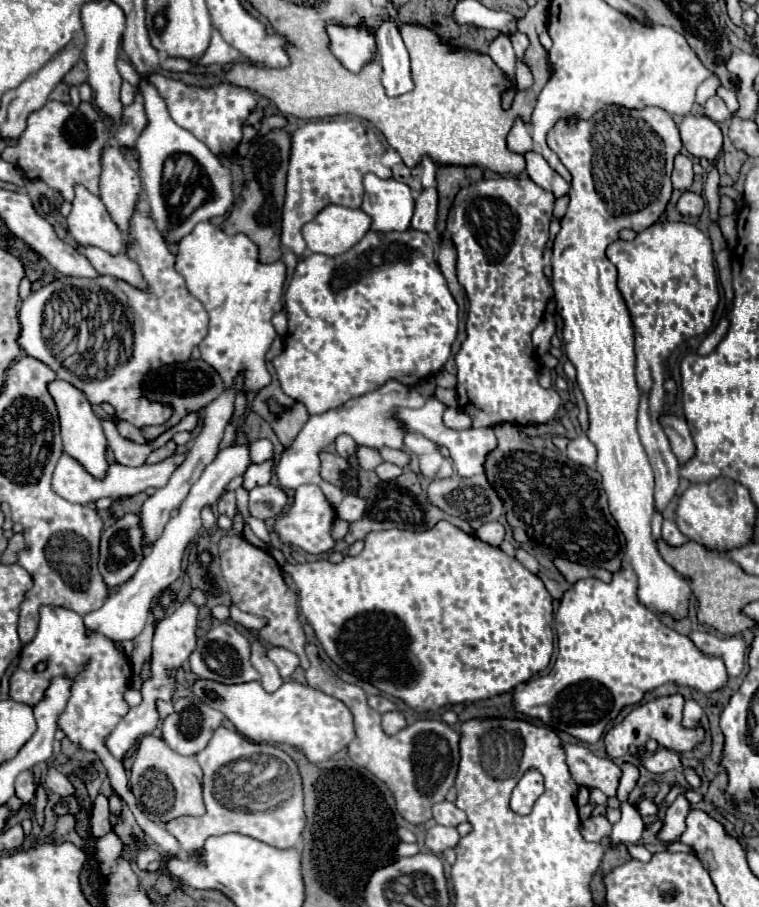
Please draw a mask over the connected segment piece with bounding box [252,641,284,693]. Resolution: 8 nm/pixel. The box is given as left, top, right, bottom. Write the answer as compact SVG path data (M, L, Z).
M260 641L252 643L252 665L260 671L260 675L262 675L262 687L268 693L274 693L276 689L280 689L280 685L284 683L284 679L280 677L276 665L266 657L266 645L262 645Z

